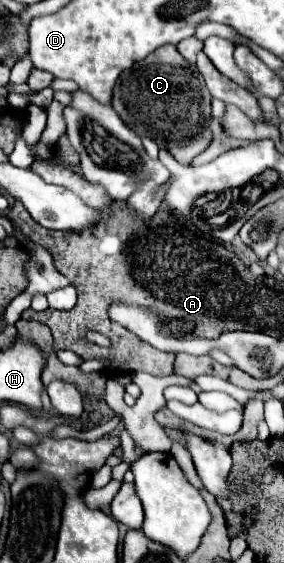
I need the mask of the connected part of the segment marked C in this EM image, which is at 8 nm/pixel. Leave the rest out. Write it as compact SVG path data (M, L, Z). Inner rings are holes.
M166 44L154 50L150 58L144 58L120 74L114 86L112 106L138 136L146 136L150 130L150 136L160 148L170 150L180 164L190 164L210 142L210 100L212 96L196 64L186 62L174 44Z

